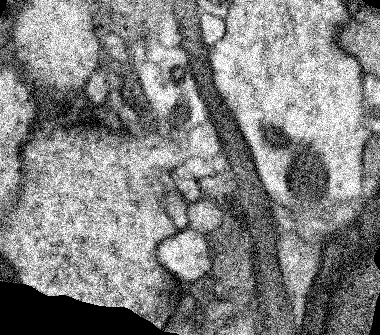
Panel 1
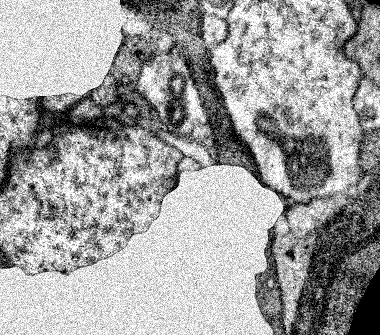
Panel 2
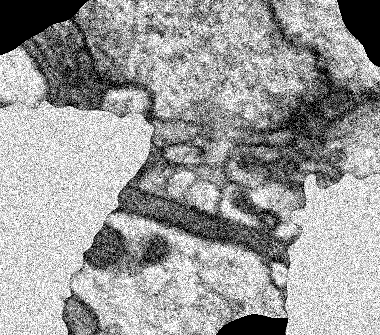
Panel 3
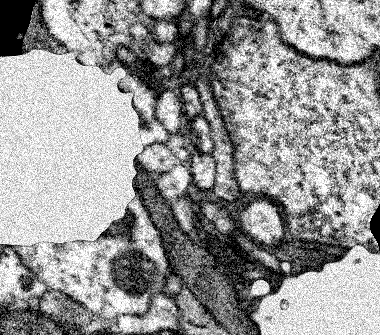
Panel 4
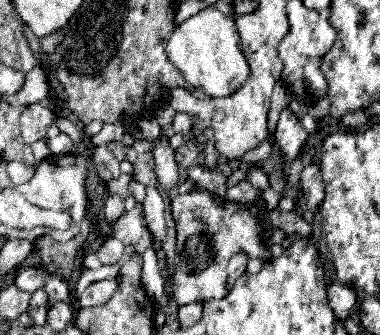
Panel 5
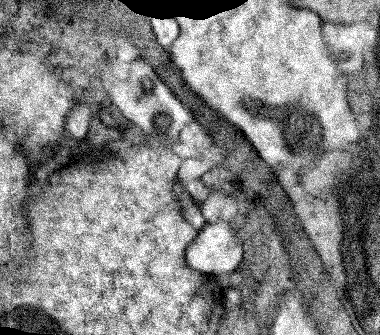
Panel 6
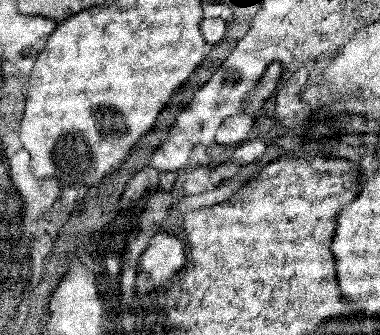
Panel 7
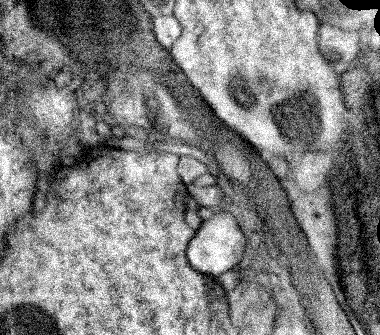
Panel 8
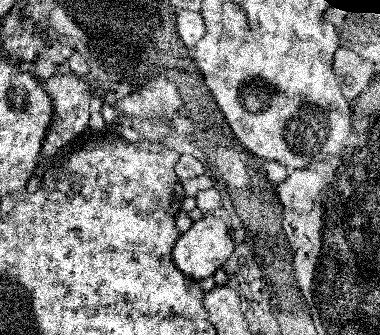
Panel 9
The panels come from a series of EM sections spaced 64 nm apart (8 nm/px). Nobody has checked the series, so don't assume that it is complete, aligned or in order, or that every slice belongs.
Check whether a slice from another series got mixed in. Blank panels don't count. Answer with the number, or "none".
5

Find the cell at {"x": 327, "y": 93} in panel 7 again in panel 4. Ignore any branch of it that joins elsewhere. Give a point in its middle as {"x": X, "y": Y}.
{"x": 165, "y": 31}

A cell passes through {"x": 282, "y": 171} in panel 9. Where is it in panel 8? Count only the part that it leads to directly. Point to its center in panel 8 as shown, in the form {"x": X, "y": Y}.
{"x": 281, "y": 167}

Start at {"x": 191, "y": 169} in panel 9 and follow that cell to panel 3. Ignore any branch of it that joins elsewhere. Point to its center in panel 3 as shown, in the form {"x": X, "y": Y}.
{"x": 180, "y": 181}

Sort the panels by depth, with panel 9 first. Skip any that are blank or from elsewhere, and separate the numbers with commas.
9, 8, 2, 6, 1, 3, 4, 7

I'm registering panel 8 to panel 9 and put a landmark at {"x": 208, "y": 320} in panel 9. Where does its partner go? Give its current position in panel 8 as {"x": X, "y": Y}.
{"x": 232, "y": 315}

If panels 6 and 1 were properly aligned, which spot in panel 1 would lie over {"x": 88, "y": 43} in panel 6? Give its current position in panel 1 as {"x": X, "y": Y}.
{"x": 134, "y": 17}

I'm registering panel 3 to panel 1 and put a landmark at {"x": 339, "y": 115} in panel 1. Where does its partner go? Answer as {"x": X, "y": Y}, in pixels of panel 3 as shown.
{"x": 134, "y": 316}

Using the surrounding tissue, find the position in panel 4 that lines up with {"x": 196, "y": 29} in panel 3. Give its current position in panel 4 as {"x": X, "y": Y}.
{"x": 323, "y": 135}

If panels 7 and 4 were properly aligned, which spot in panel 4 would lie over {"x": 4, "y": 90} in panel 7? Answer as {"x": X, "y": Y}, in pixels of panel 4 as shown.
{"x": 54, "y": 316}

